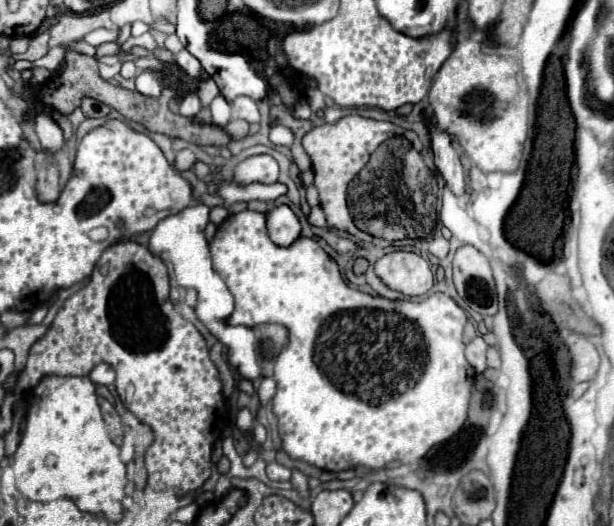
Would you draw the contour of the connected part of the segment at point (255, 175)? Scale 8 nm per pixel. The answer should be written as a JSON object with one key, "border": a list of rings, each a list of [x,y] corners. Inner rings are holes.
{"border":[[[261,154],[261,156],[251,156],[243,160],[235,168],[233,180],[239,184],[249,184],[249,182],[271,184],[271,182],[277,182],[277,176],[279,176],[279,166],[275,158],[269,154]]]}

